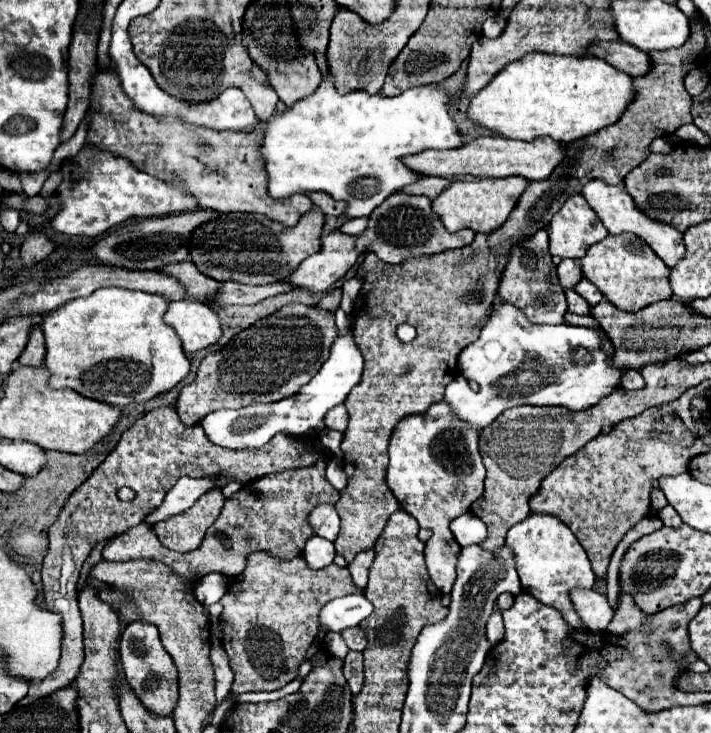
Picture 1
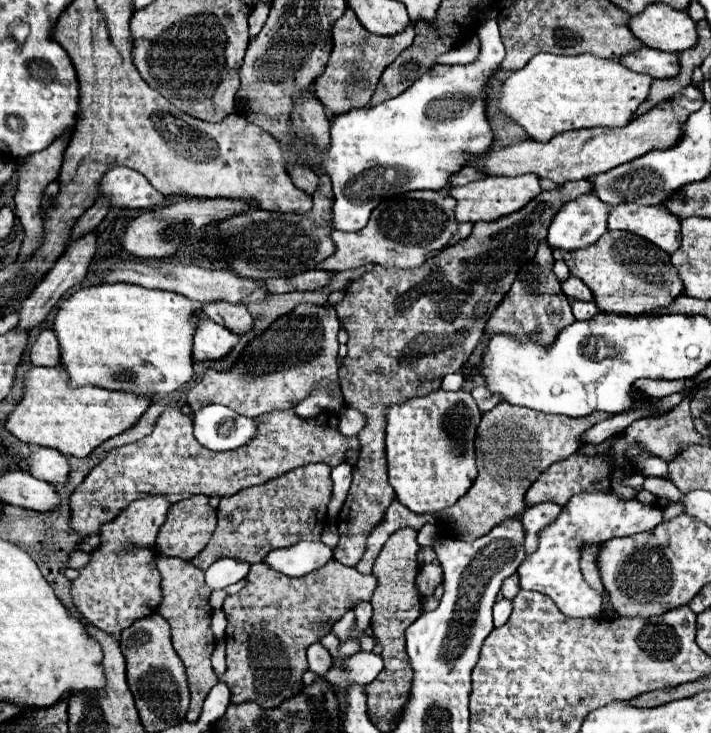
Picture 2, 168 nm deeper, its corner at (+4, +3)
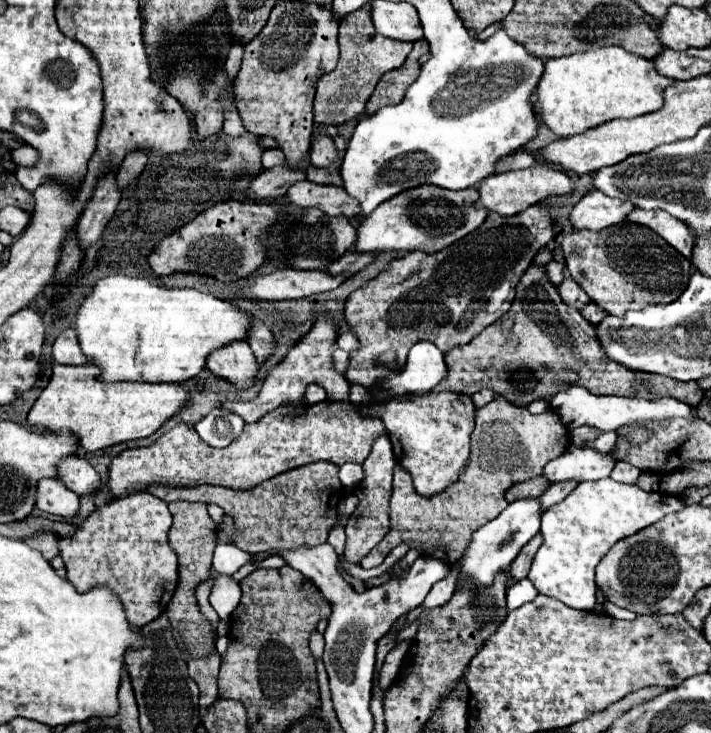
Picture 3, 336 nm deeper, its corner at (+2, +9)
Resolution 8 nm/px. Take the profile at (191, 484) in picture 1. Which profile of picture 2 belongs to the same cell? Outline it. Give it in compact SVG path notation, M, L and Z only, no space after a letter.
M144 497L126 507L112 523L100 527L100 549L92 551L92 561L80 569L80 577L72 583L74 605L98 629L120 635L122 629L138 617L152 615L160 605L160 573L154 567L154 541L170 507L168 497Z

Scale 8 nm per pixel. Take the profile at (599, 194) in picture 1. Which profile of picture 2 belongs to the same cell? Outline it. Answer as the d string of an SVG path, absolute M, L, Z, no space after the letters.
M632 201L610 205L608 229L632 231L664 249L668 255L680 247L680 221L660 205L644 207Z

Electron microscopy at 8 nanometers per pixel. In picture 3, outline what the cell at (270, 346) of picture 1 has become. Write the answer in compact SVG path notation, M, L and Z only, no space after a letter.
M320 317L316 321L316 325L312 327L312 331L300 341L296 343L290 353L286 355L286 359L268 373L268 377L264 379L264 385L258 393L258 399L254 401L230 401L226 399L224 401L224 409L240 415L244 419L244 423L256 423L260 421L268 411L280 407L282 403L290 401L290 399L300 399L306 391L308 385L312 383L318 383L326 389L328 393L328 399L330 401L336 401L336 399L348 399L348 391L350 391L350 383L336 375L334 371L334 365L332 365L332 353L336 349L336 327L332 325L332 321L328 317Z

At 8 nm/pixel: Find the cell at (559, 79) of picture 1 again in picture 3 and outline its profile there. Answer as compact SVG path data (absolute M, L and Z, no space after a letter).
M622 47L574 53L546 61L536 89L536 111L558 137L572 137L612 119L632 119L658 111L664 105L664 89L672 83L672 79L656 71L654 61L628 53Z

